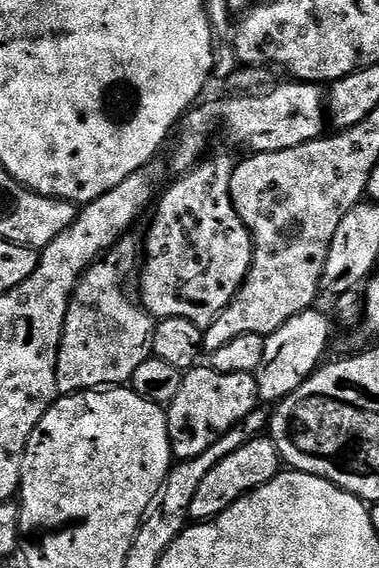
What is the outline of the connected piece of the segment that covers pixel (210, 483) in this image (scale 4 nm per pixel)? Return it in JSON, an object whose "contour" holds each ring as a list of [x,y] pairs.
{"contour":[[[260,435],[248,439],[233,455],[225,455],[205,479],[201,479],[201,487],[193,494],[193,503],[189,503],[188,518],[192,522],[213,521],[222,515],[233,503],[237,503],[247,493],[254,489],[260,489],[265,483],[269,483],[281,472],[281,458],[274,441],[270,436]]]}

